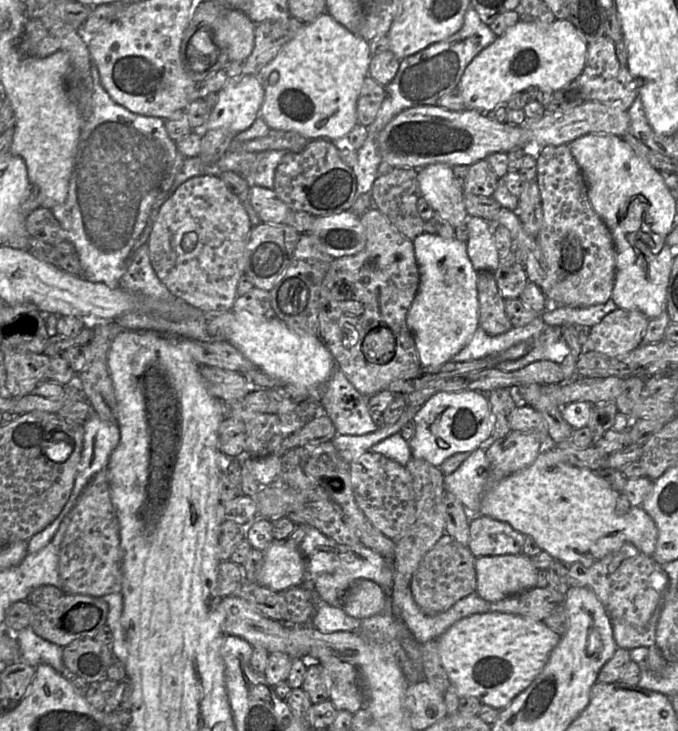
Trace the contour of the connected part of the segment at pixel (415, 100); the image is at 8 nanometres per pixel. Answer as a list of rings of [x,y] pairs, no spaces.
[[[470,5],[458,32],[400,60],[397,74],[385,86],[384,101],[375,121],[368,126],[368,133],[378,131],[379,135],[383,128],[405,109],[421,105],[436,105],[441,96],[458,87],[469,63],[497,38],[489,25],[482,22],[477,11]]]

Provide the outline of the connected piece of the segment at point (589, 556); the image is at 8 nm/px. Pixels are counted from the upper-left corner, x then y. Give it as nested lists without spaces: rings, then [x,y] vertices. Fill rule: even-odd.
[[[555,445],[542,449],[529,467],[493,485],[489,485],[486,451],[478,448],[454,472],[444,476],[443,483],[445,491],[463,503],[469,521],[479,516],[488,516],[506,522],[524,536],[531,536],[542,551],[565,565],[581,563],[589,567],[610,553],[617,553],[626,543],[631,543],[649,556],[654,556],[656,550],[658,528],[649,514],[643,508],[634,506],[627,513],[618,514],[616,504],[620,492],[614,490],[596,472],[568,464],[563,451]]]

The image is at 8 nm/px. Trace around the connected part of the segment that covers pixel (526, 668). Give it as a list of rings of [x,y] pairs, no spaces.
[[[487,612],[473,614],[454,623],[438,638],[438,649],[442,666],[459,699],[475,697],[482,704],[502,710],[539,675],[560,639],[561,635],[543,621]]]

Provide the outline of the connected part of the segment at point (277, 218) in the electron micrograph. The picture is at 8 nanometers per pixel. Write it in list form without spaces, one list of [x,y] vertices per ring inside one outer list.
[[[251,186],[249,201],[262,223],[286,224],[290,209],[273,189]]]

